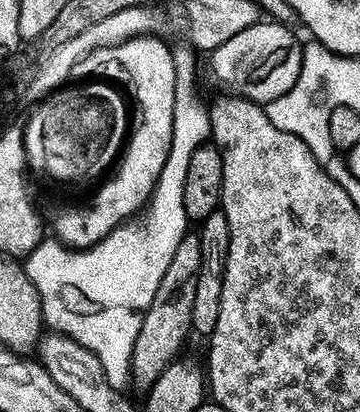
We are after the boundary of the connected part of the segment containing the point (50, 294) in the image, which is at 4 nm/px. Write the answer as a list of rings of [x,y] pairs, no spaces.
[[[186,45],[175,46],[173,52],[176,97],[172,145],[144,214],[115,227],[92,247],[71,249],[58,241],[43,241],[24,259],[26,276],[38,290],[42,302],[45,326],[91,351],[100,361],[108,385],[120,392],[125,392],[126,386],[129,388],[132,383],[132,349],[140,333],[142,317],[156,297],[160,277],[164,277],[164,269],[168,269],[176,245],[188,234],[184,213],[184,173],[188,173],[188,161],[192,153],[210,139],[209,110],[194,100],[194,74],[198,71],[195,52]]]

